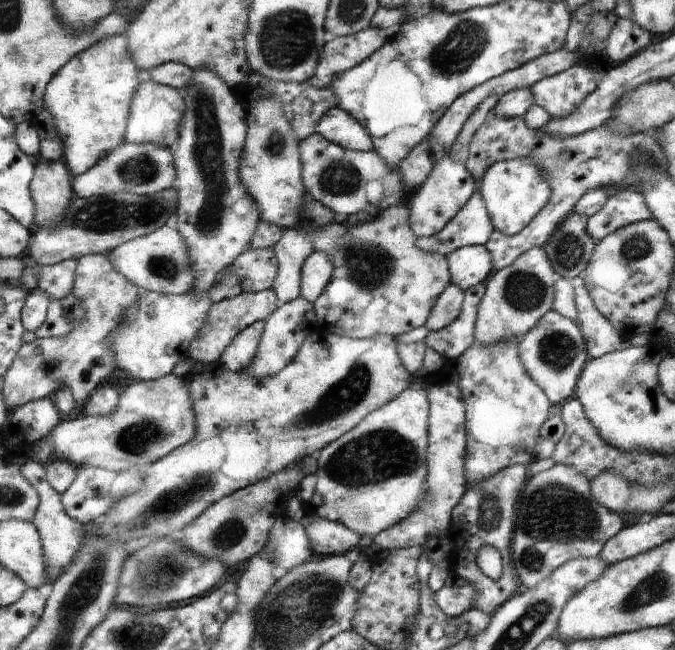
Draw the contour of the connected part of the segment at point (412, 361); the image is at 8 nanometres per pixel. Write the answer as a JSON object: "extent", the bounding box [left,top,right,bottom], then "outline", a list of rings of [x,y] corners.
{"extent":[396,325,428,375],"outline":[[[425,325],[396,337],[399,358],[403,362],[403,367],[406,367],[412,375],[420,369],[420,366],[423,366],[428,334],[428,328]]]}

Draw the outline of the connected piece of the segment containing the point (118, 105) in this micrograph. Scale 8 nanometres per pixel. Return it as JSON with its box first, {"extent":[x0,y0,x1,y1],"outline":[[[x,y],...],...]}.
{"extent":[43,32,140,176],"outline":[[[125,32],[119,37],[108,38],[104,42],[96,42],[83,53],[76,54],[51,79],[43,95],[44,107],[48,108],[52,122],[55,124],[56,132],[63,143],[63,161],[68,162],[72,168],[72,174],[80,176],[95,167],[105,153],[118,148],[126,139],[127,119],[131,115],[131,107],[134,105],[136,94],[139,93],[140,68],[136,66],[131,51],[128,50],[128,34]]]}

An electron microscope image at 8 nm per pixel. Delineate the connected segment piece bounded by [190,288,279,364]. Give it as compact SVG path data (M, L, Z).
M274 289L252 292L242 292L239 296L230 298L218 303L212 303L208 313L206 324L190 348L190 357L206 364L220 360L228 346L235 340L242 330L256 322L266 322L269 317L279 308L279 298L275 295Z

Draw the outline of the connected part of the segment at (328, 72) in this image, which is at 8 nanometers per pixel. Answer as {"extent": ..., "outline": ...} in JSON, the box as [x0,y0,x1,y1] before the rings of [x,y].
{"extent":[308,27,389,88],"outline":[[[369,27],[363,32],[330,40],[320,54],[315,77],[308,83],[315,88],[330,87],[336,81],[336,76],[367,61],[389,40],[386,30],[379,27]]]}

